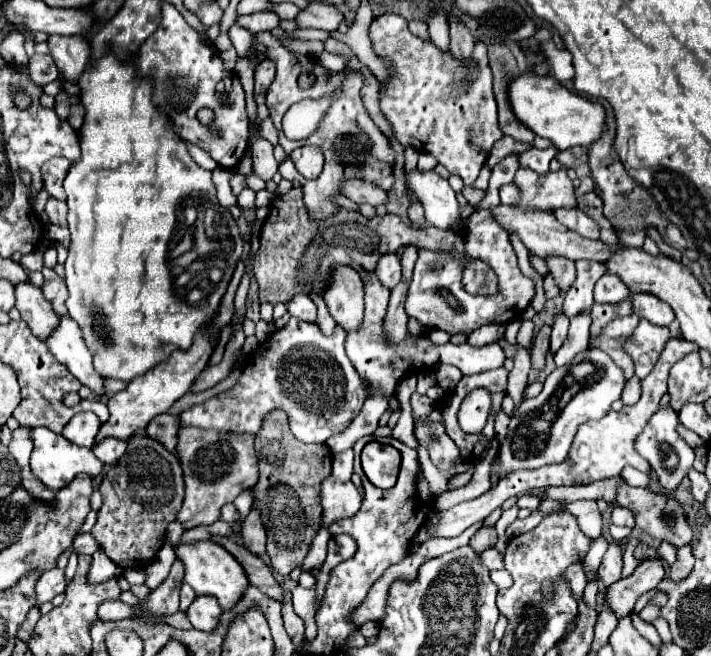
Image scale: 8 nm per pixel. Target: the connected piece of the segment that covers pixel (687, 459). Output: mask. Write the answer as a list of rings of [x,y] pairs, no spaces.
[[[669,405],[667,407],[659,407],[659,411],[645,425],[643,433],[635,439],[637,453],[651,463],[651,467],[655,469],[661,485],[667,489],[665,493],[673,493],[673,489],[683,481],[683,477],[687,477],[689,469],[693,467],[693,459],[695,459],[693,449],[679,437],[677,425],[679,425],[677,411],[673,411]]]

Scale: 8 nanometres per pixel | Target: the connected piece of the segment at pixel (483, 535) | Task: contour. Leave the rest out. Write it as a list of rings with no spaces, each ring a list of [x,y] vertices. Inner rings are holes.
[[[481,527],[473,537],[471,537],[471,541],[469,541],[469,545],[471,545],[471,549],[475,551],[475,553],[483,553],[485,549],[489,549],[489,547],[493,547],[497,543],[497,531],[495,531],[495,527]]]

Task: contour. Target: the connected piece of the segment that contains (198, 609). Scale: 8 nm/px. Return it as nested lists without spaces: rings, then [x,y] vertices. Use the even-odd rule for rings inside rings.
[[[197,595],[195,601],[187,609],[187,619],[191,621],[195,629],[211,631],[213,625],[217,625],[221,611],[223,609],[219,607],[217,599],[213,599],[211,595]]]

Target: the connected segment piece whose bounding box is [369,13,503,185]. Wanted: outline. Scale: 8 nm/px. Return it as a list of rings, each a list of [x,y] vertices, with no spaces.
[[[385,13],[375,17],[369,35],[379,59],[393,61],[397,69],[397,77],[389,77],[387,89],[381,93],[381,111],[393,125],[399,143],[405,147],[415,145],[419,151],[433,155],[449,173],[459,175],[465,185],[473,185],[491,145],[503,137],[497,125],[493,75],[485,43],[475,45],[473,61],[477,67],[461,71],[451,53],[437,51],[433,43],[415,37],[401,15]]]

